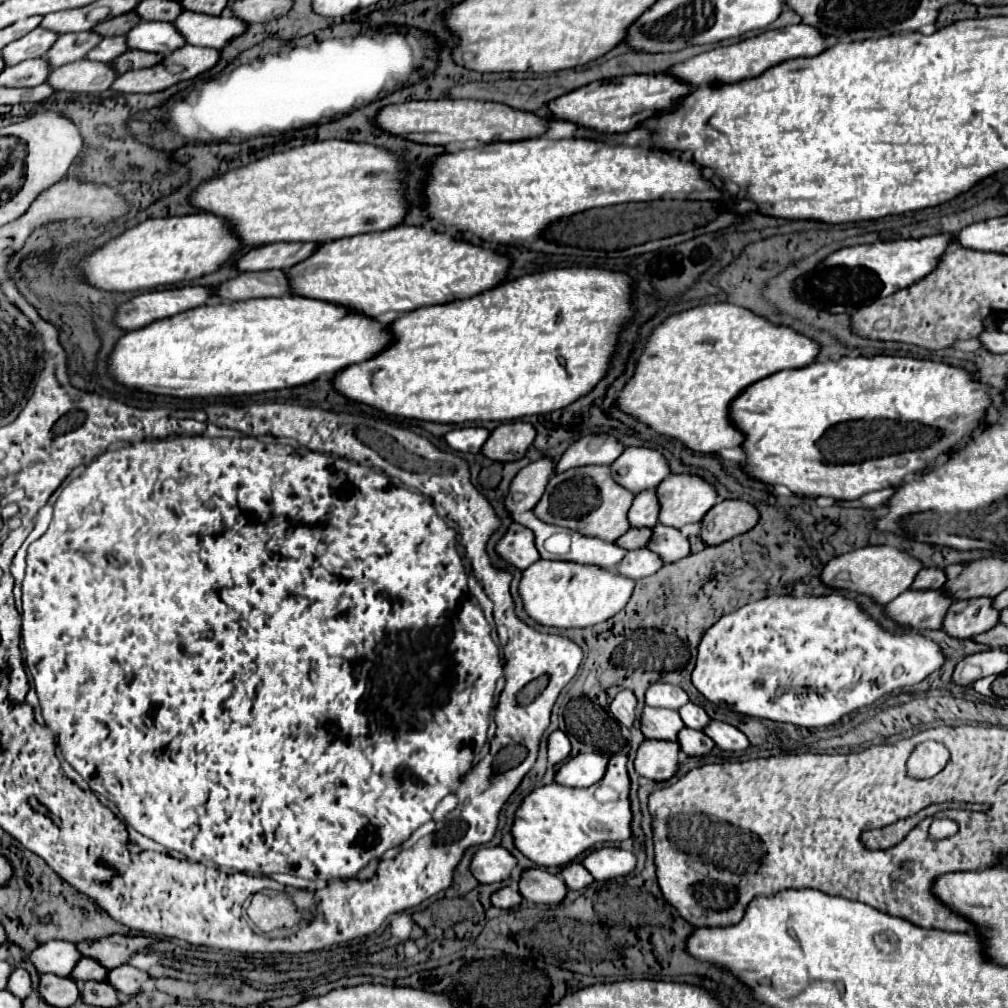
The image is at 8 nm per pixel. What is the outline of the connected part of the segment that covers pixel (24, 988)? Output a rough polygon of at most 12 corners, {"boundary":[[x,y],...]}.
{"boundary":[[15,968],[7,980],[7,990],[17,998],[31,992],[29,974]]}

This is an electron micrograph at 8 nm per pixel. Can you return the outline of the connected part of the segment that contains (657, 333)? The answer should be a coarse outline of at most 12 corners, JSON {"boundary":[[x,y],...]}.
{"boundary":[[719,302],[653,328],[615,404],[693,452],[819,344]]}

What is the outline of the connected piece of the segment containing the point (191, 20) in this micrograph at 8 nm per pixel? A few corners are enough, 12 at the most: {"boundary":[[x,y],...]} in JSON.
{"boundary":[[179,14],[187,44],[217,48],[247,24],[227,14]]}

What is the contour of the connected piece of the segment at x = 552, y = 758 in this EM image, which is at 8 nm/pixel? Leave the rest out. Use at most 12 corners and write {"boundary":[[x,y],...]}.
{"boundary":[[561,730],[549,736],[549,764],[563,762],[571,752]]}

